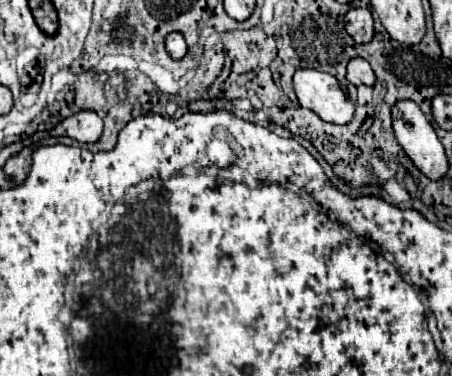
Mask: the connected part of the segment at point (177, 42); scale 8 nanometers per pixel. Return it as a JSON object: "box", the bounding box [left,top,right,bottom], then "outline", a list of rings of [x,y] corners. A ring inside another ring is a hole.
{"box":[165,31,187,59],"outline":[[[173,31],[171,35],[167,35],[165,47],[167,47],[167,53],[169,53],[173,59],[181,59],[181,57],[187,53],[187,43],[185,43],[183,35],[179,35],[177,31]]]}

